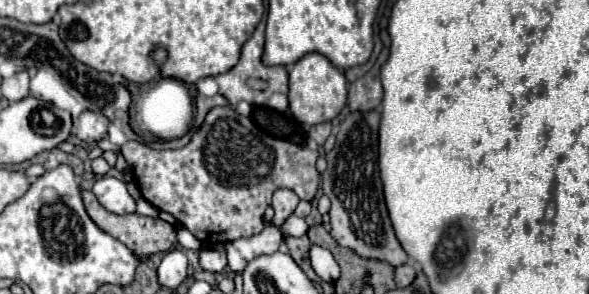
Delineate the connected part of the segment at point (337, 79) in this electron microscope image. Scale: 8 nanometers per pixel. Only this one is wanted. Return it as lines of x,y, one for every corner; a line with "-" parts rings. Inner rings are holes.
305,54
289,70
289,110
301,124
319,124
333,120
347,102
347,80
323,54

